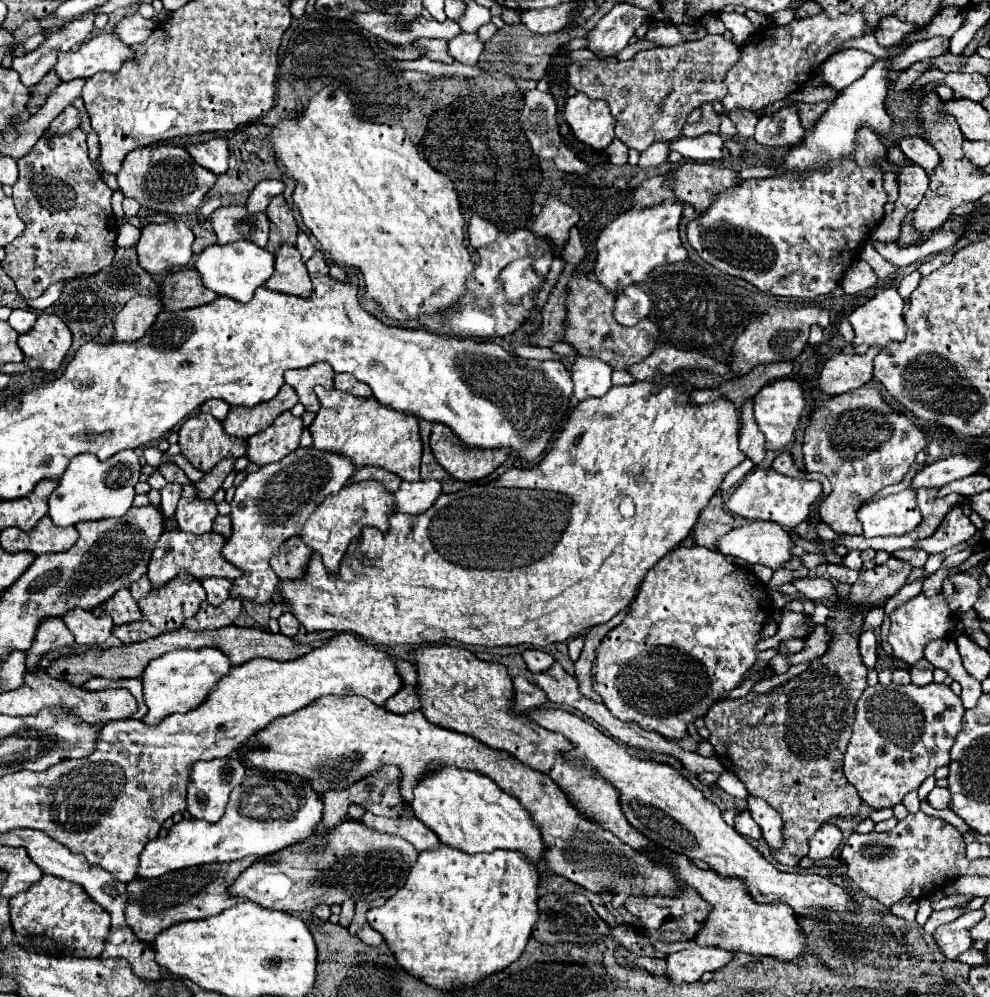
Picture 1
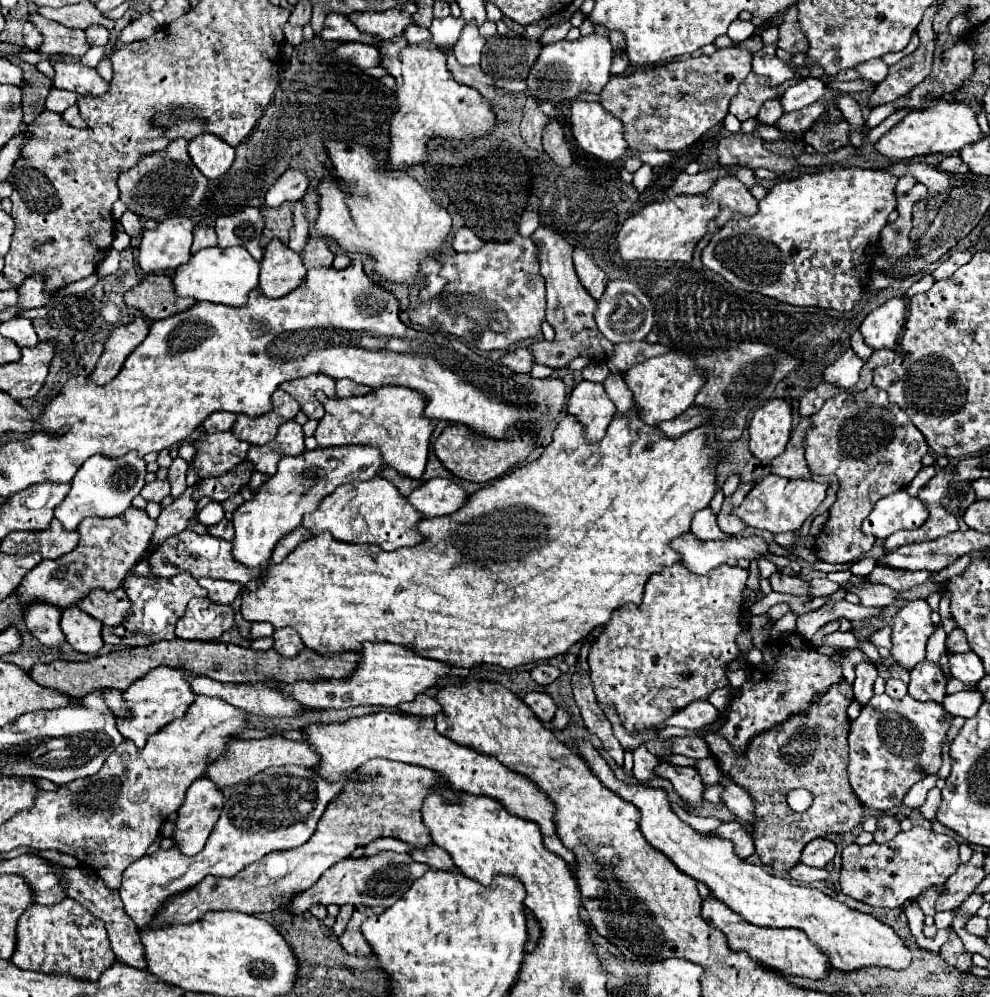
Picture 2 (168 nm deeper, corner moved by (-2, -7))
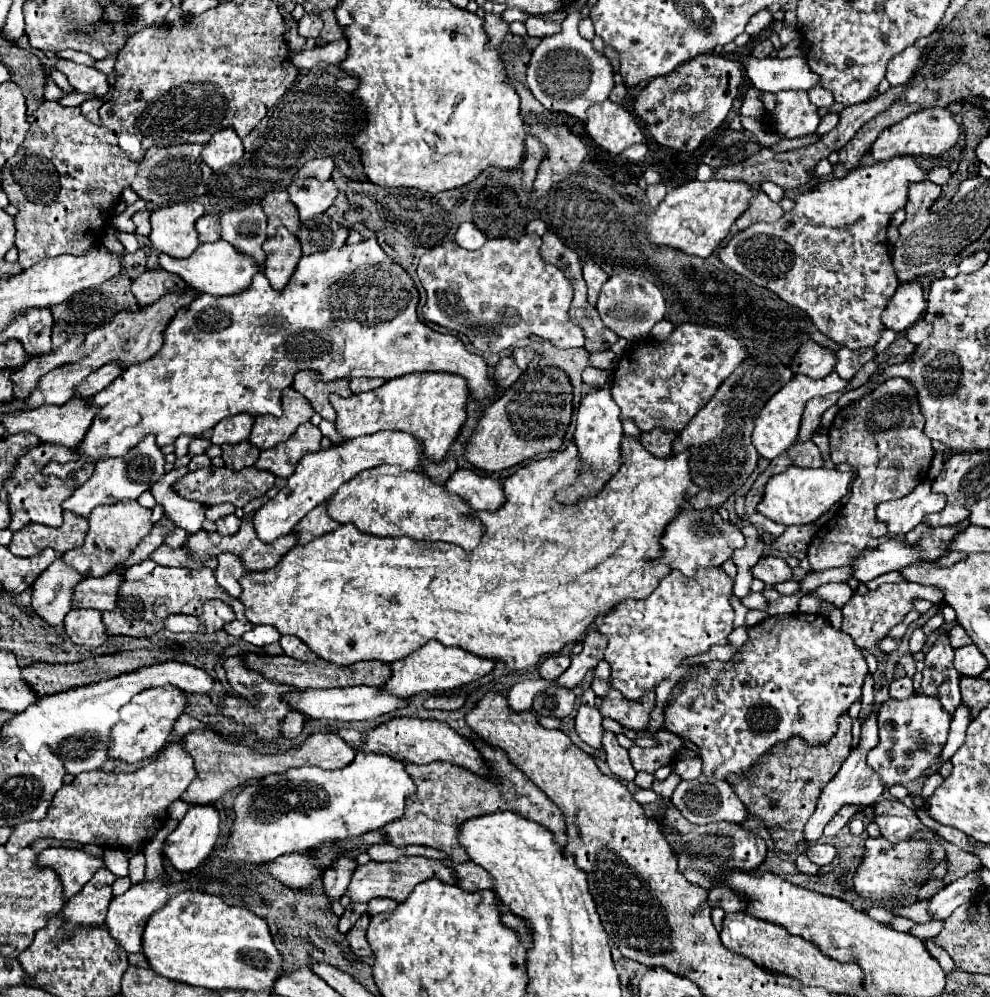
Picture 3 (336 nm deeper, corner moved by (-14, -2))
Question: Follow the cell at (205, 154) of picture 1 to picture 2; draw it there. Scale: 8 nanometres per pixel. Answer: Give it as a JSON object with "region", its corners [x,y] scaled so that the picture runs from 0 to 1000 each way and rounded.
{"region":[[[212,133],[200,135],[196,141],[192,141],[190,151],[196,165],[210,180],[220,180],[226,176],[236,161],[236,147]]]}

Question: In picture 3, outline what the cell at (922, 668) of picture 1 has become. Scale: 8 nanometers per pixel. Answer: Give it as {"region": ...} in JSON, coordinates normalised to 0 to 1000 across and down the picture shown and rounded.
{"region":[[[952,636],[939,650],[933,666],[931,694],[947,700],[952,710],[964,716],[966,708],[970,706],[970,676],[964,670],[964,650],[960,648],[956,636]]]}

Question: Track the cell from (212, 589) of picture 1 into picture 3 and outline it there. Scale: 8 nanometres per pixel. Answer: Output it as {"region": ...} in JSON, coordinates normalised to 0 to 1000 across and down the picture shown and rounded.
{"region":[[[226,554],[224,558],[220,558],[220,570],[216,572],[218,584],[232,596],[232,598],[242,598],[244,596],[244,588],[242,588],[242,578],[248,574],[248,570],[244,570],[244,564],[240,562],[240,558],[232,558],[230,554]]]}

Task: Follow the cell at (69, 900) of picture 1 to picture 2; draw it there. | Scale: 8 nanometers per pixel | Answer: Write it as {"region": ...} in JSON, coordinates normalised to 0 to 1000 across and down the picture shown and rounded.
{"region":[[[65,902],[55,910],[42,910],[34,906],[20,918],[16,954],[10,964],[18,972],[26,974],[38,974],[46,978],[71,978],[75,982],[95,984],[111,968],[117,966],[117,960],[111,952],[111,944],[107,940],[103,924],[91,918],[91,914],[75,902]]]}

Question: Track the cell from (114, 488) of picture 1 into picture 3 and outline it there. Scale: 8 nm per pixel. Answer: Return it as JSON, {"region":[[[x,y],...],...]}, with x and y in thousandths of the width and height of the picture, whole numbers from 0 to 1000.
{"region":[[[147,437],[141,445],[137,445],[135,449],[129,451],[127,457],[121,459],[107,459],[103,463],[97,465],[93,479],[83,485],[71,499],[67,499],[63,504],[65,512],[75,514],[77,518],[89,520],[89,516],[97,510],[97,508],[111,508],[123,502],[137,502],[143,493],[152,491],[152,487],[166,475],[166,457],[162,453],[162,449],[158,447],[156,437]]]}

